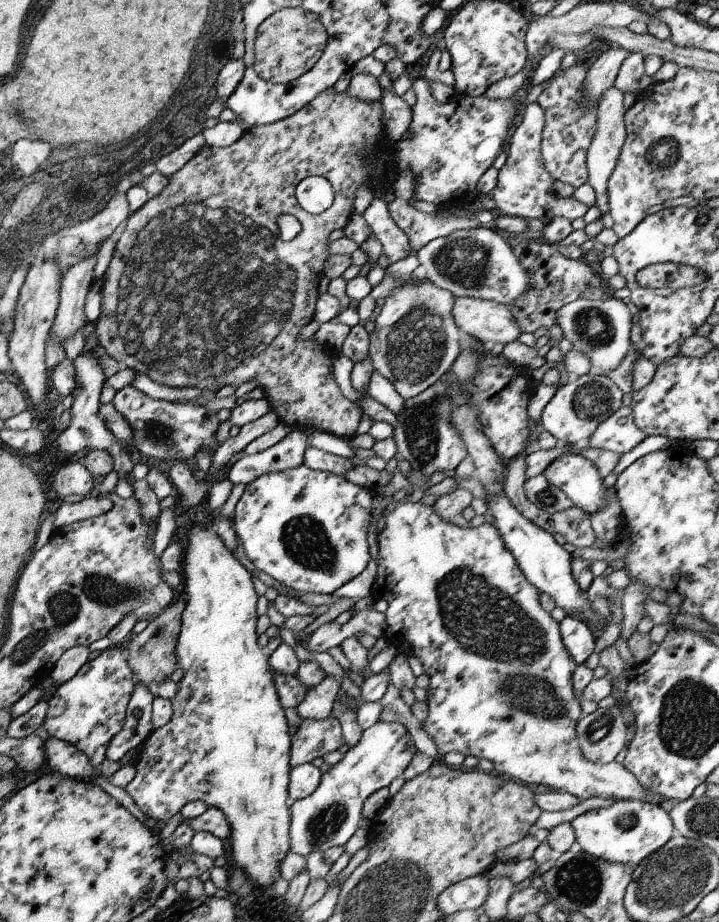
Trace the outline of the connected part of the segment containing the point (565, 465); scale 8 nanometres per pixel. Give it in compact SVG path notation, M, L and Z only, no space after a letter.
M576 453L556 457L542 473L546 480L562 489L574 506L588 514L596 512L606 500L608 488L602 486L595 463Z

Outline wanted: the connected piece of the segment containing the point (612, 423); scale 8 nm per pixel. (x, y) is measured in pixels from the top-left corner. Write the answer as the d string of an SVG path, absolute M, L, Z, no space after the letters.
M620 407L603 420L592 433L592 450L610 450L626 454L647 436L634 422L630 407Z

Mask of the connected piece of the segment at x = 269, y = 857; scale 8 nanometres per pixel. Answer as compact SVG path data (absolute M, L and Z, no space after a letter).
M203 524L194 525L187 532L188 544L186 544L185 554L183 558L183 585L187 599L185 600L185 609L182 613L181 631L177 640L176 654L177 666L184 670L184 677L179 684L179 691L171 700L173 704L172 718L166 725L155 728L138 746L137 757L134 760L136 767L135 777L126 786L125 790L132 796L137 807L142 810L146 817L152 817L159 821L168 821L174 814L182 811L191 801L205 802L209 807L219 808L220 812L227 817L228 824L231 825L230 848L232 850L233 866L242 869L254 884L255 890L260 888L268 888L272 886L278 878L280 878L281 866L288 856L288 826L291 826L290 813L288 812L288 774L290 774L290 744L294 742L290 738L290 728L284 715L283 705L280 704L279 691L275 687L274 676L268 672L268 664L266 658L262 656L258 646L258 634L256 632L256 600L258 594L254 592L254 584L252 584L252 576L242 563L234 558L234 554L226 548L226 544L212 534L213 529L207 529Z

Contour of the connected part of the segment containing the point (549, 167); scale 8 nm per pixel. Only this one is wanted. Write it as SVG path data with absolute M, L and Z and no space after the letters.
M576 62L568 69L557 72L536 100L545 116L541 136L545 170L554 180L571 184L575 189L588 182L587 148L597 131L597 106L583 101L586 75L586 68Z

